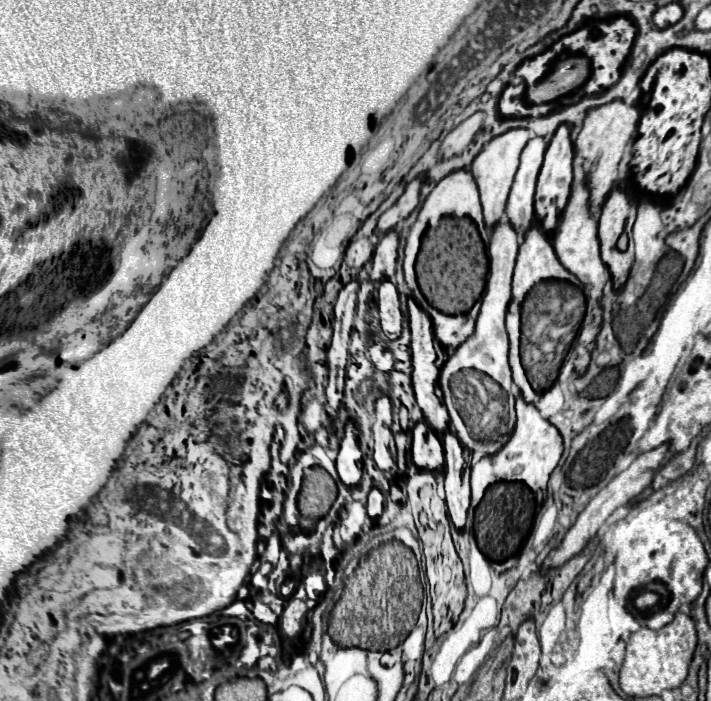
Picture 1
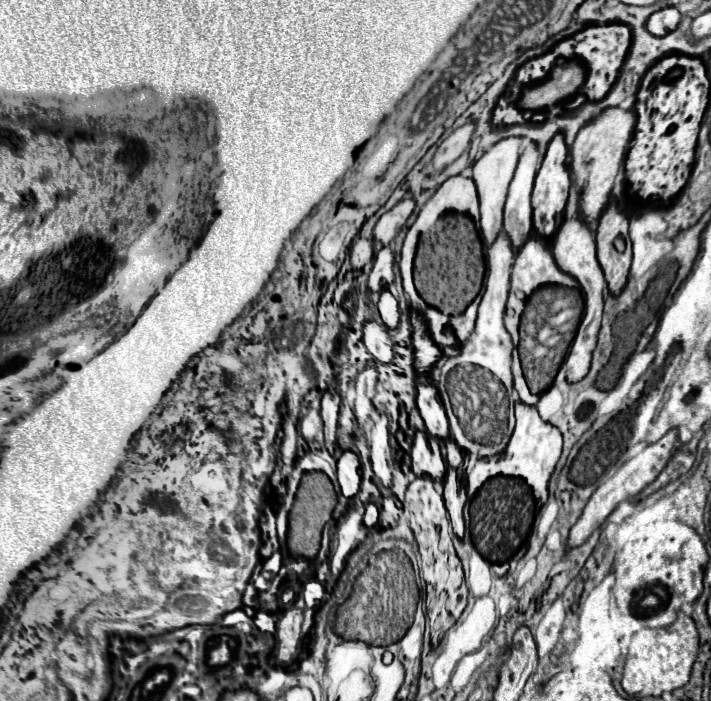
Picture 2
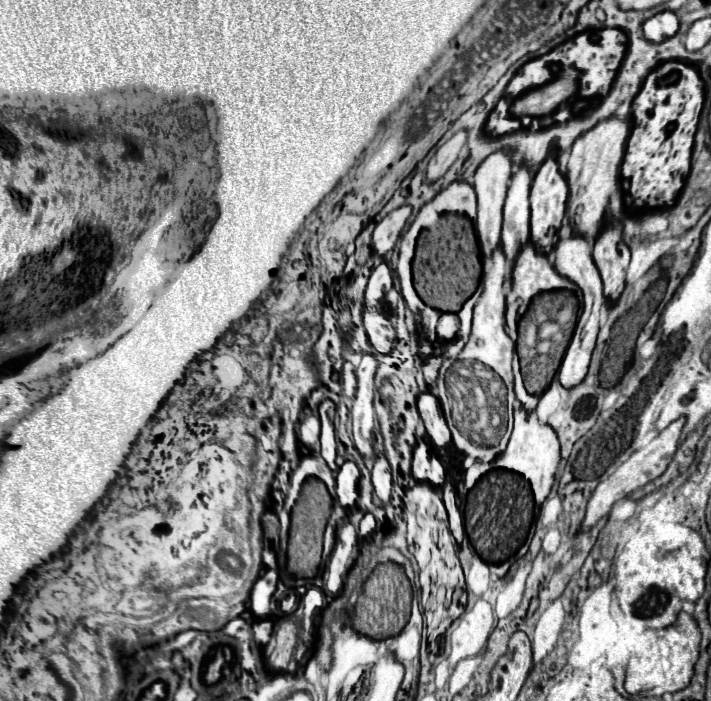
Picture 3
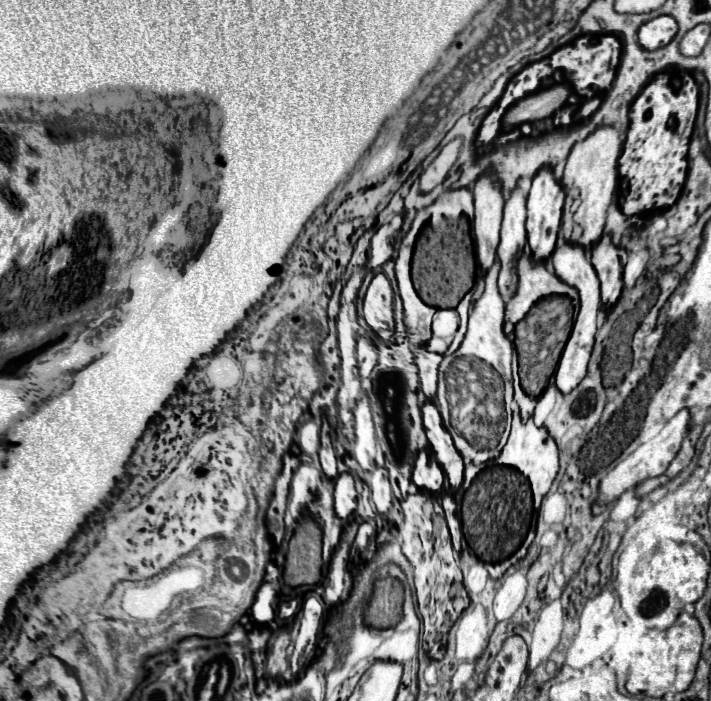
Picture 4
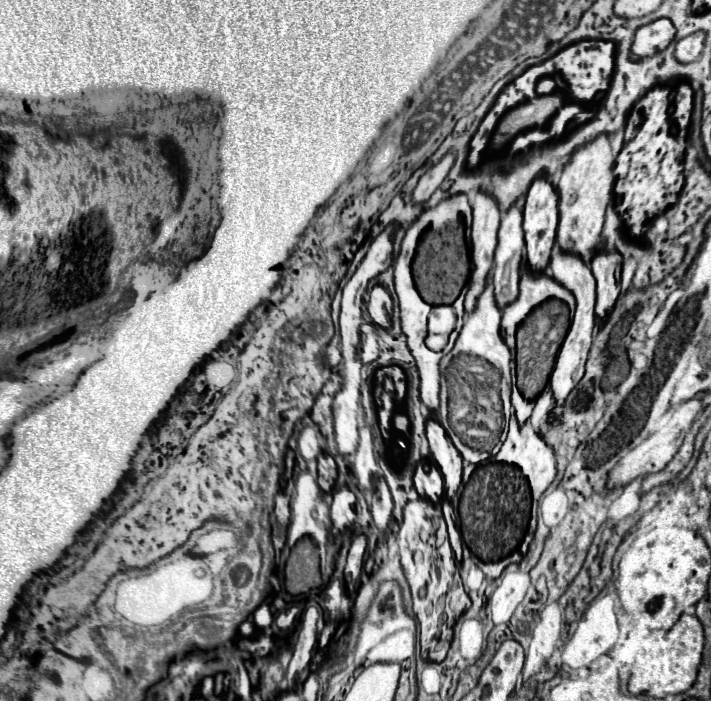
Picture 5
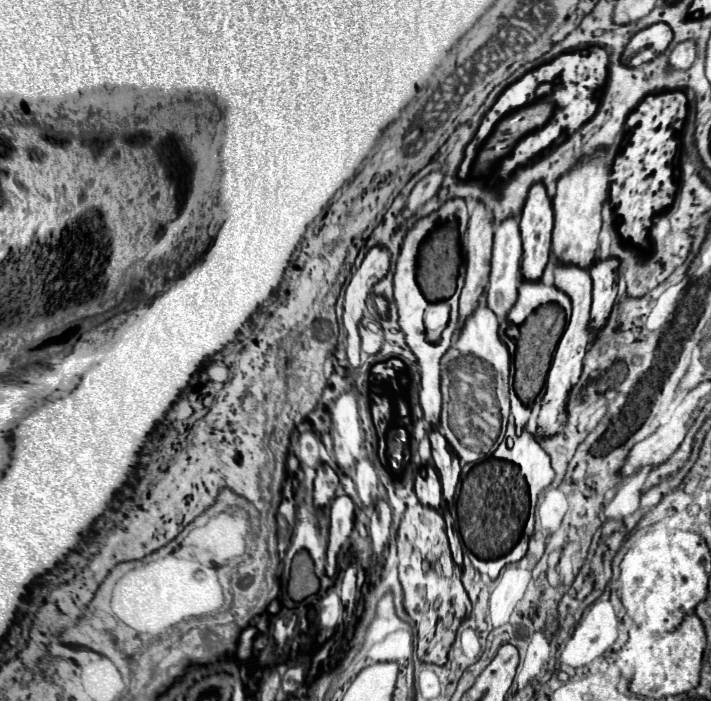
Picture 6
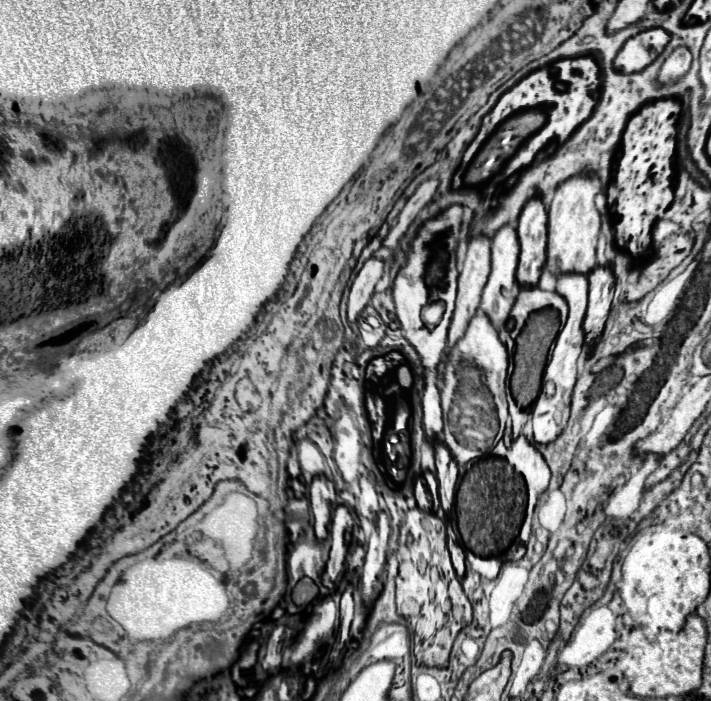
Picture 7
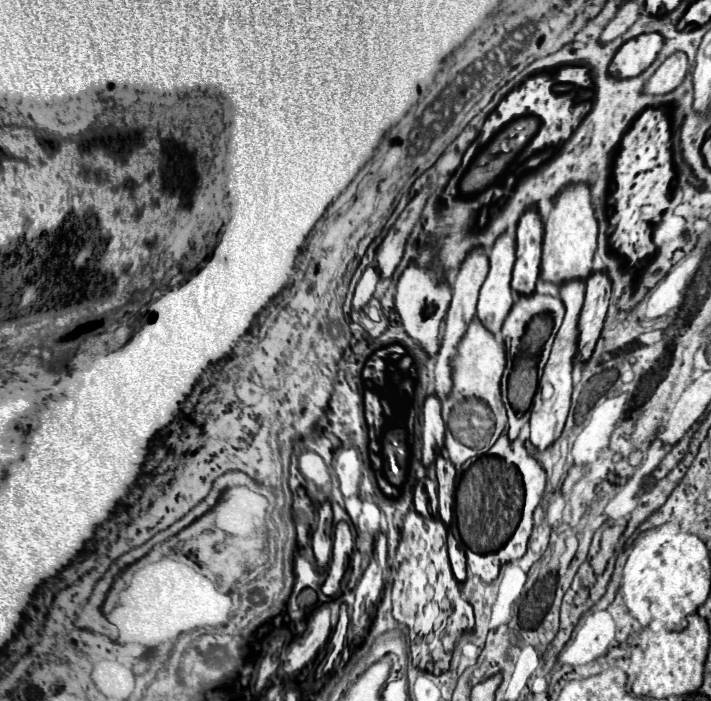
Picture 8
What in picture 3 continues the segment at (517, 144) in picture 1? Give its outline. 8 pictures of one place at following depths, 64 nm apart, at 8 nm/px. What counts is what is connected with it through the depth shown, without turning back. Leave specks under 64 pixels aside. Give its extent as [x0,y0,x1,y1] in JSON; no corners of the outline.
[472,152,512,258]

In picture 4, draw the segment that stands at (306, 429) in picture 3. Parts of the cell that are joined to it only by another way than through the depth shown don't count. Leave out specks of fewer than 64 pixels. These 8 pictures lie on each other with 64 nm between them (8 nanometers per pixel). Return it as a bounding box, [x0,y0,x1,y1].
[297,420,320,456]

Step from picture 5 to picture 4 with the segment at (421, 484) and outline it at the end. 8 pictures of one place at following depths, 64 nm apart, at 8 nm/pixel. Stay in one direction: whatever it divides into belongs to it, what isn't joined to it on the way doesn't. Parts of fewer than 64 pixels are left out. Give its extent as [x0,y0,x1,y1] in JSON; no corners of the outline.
[412,450,444,498]

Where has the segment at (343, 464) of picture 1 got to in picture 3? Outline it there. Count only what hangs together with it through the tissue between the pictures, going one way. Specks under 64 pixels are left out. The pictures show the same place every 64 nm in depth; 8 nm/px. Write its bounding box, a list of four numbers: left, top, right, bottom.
[336,462,360,508]

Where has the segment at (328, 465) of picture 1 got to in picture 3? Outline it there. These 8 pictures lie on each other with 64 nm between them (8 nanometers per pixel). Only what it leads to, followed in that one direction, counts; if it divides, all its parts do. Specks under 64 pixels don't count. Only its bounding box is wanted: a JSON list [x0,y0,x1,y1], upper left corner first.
[290,456,334,498]

